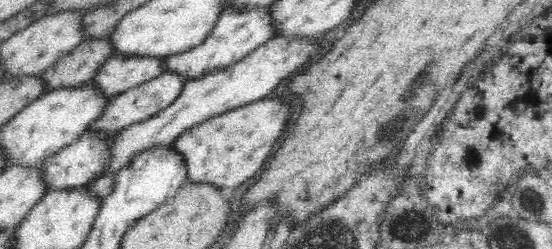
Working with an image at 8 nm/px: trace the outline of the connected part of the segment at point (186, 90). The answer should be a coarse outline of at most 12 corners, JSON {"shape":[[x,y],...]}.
{"shape":[[274,39],[228,69],[185,81],[157,113],[107,142],[85,185],[102,202],[140,152],[169,147],[221,112],[264,99],[319,54]]}

